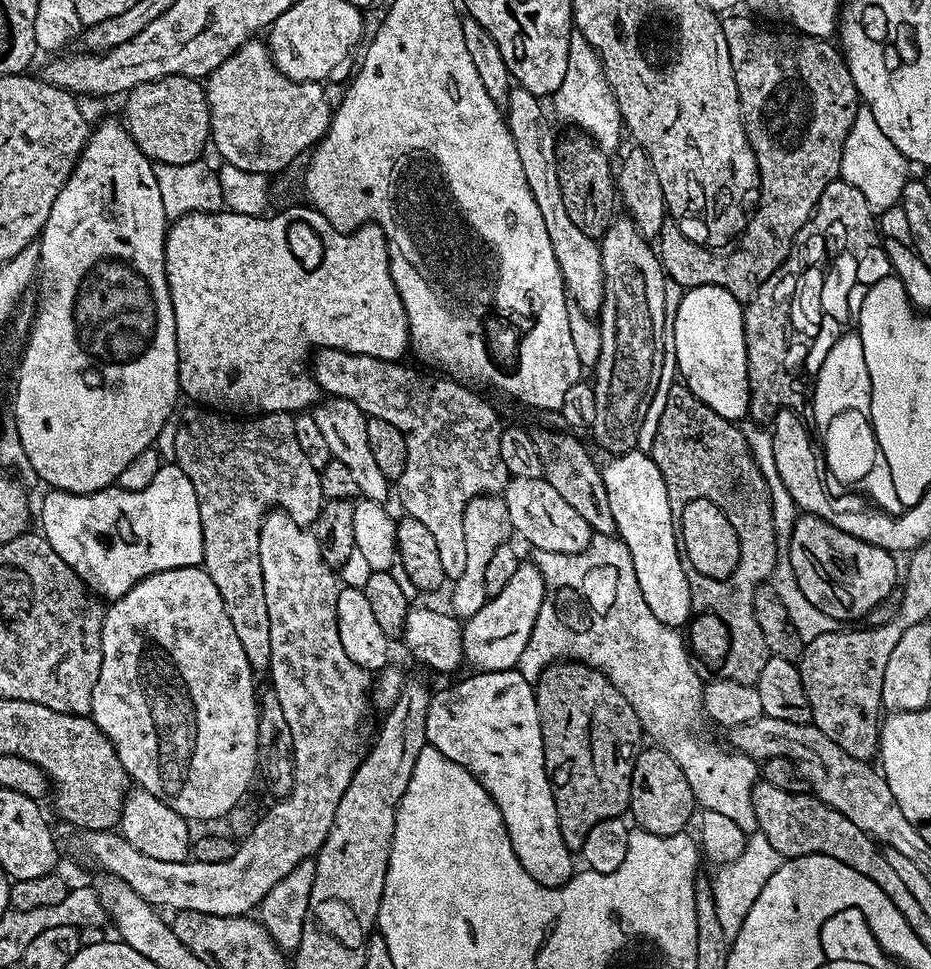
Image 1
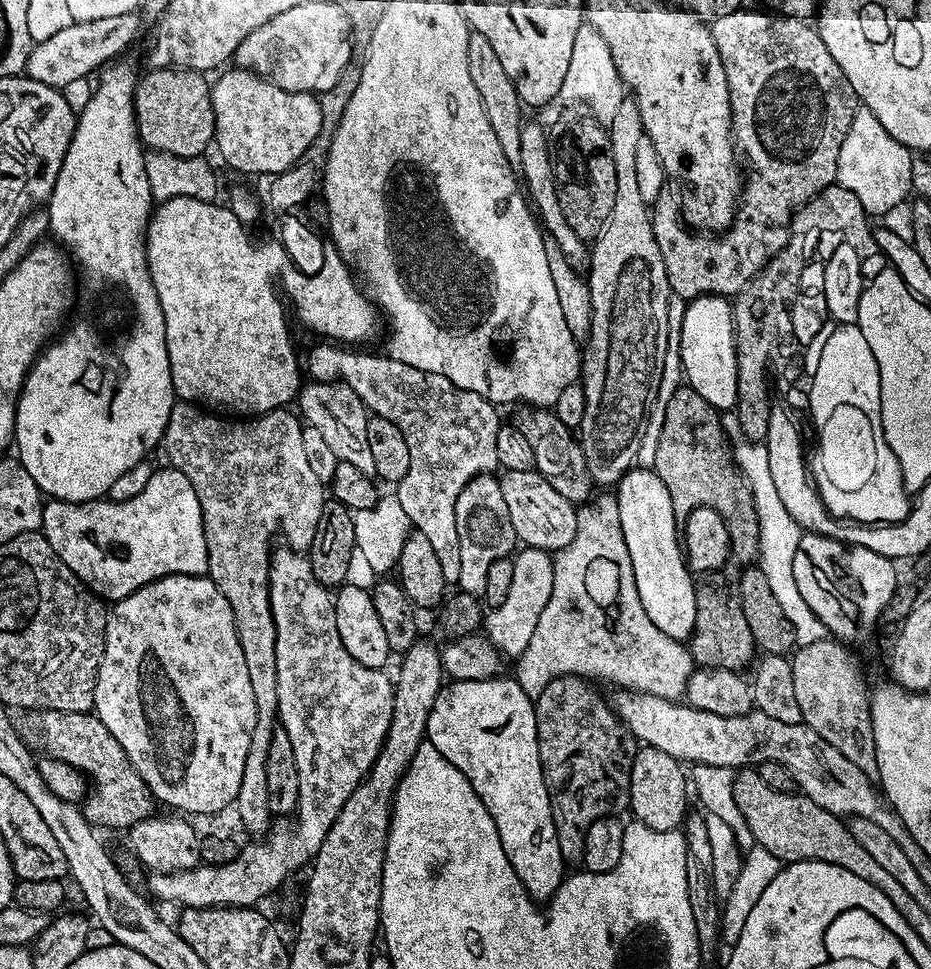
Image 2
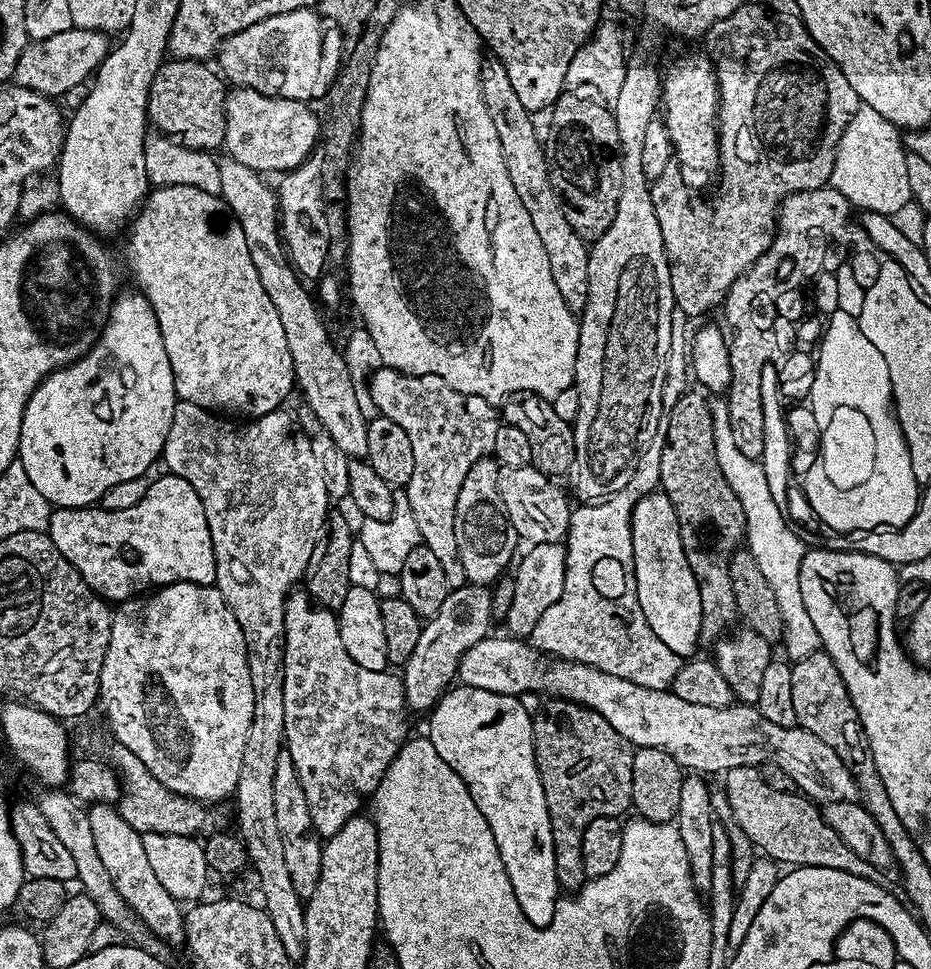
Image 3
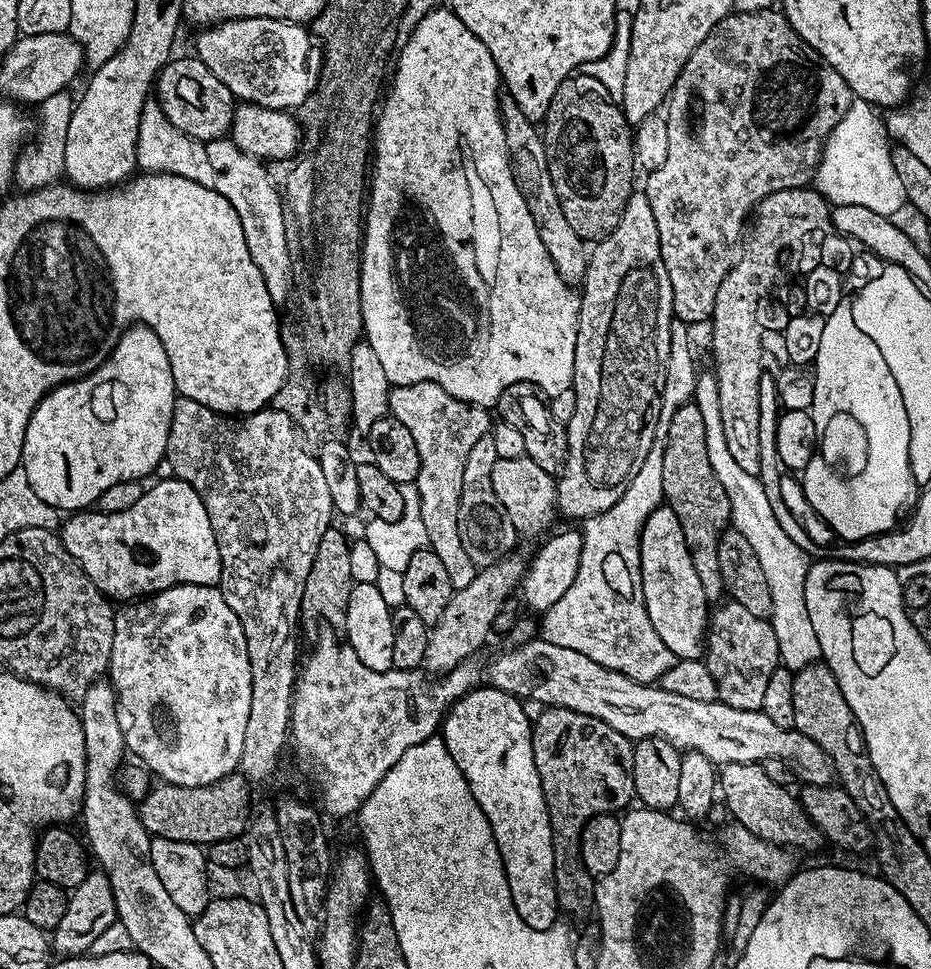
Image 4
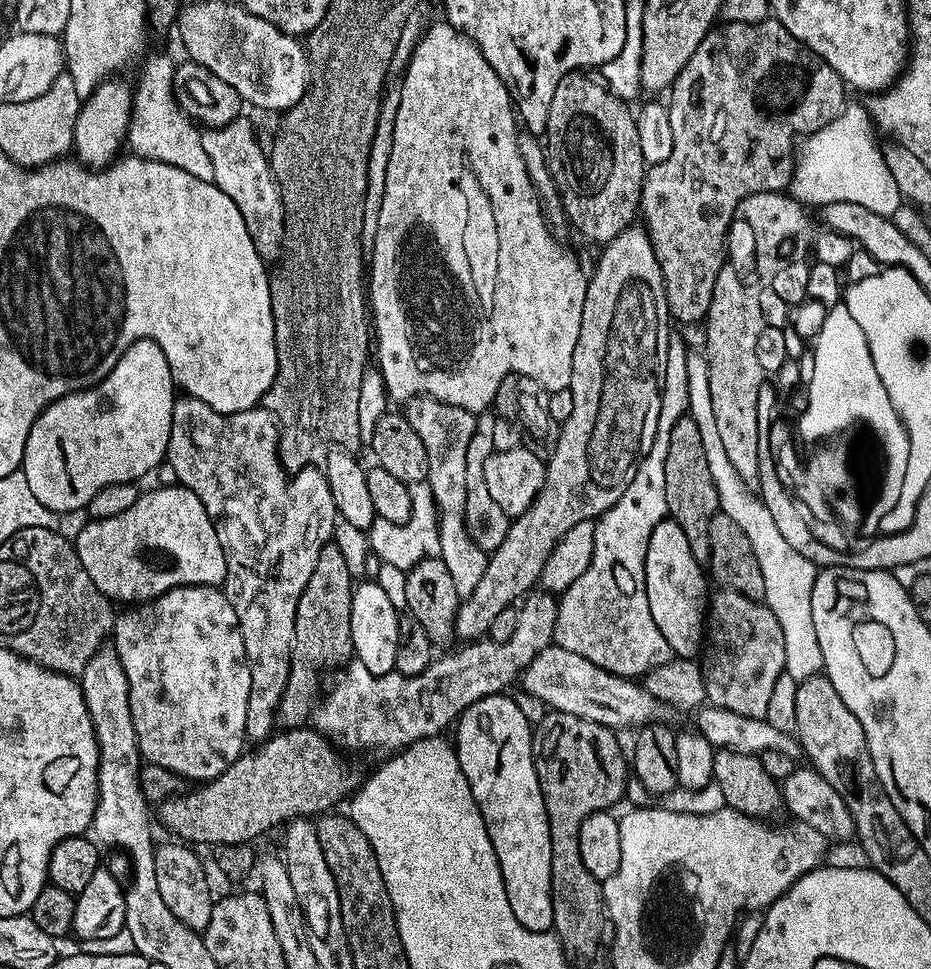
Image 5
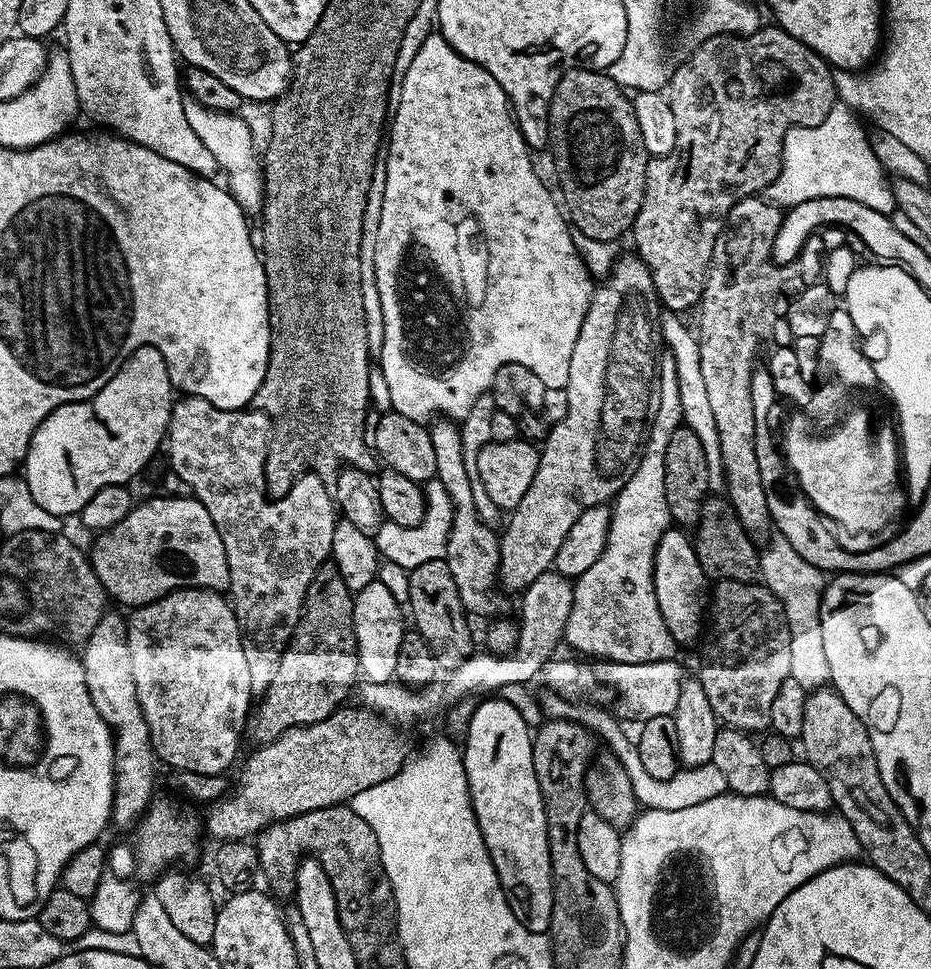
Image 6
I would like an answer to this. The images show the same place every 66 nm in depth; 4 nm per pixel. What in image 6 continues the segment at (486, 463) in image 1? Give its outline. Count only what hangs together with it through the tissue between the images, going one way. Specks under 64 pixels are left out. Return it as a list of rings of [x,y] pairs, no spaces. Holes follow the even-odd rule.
[[[440,418],[431,425],[430,431],[436,459],[435,479],[442,482],[452,499],[452,529],[448,535],[446,559],[450,574],[454,574],[454,586],[458,586],[458,594],[469,613],[492,612],[500,604],[499,598],[492,596],[492,591],[498,588],[500,541],[497,533],[492,533],[493,529],[476,512],[472,493],[474,476],[464,461],[464,443],[459,427],[447,418]]]

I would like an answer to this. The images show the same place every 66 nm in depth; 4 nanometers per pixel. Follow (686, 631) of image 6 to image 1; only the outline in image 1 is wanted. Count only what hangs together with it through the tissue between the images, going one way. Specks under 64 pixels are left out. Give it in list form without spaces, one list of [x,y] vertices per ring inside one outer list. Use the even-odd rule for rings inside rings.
[[[647,451],[621,452],[609,460],[612,461],[608,465],[605,463],[602,468],[607,503],[610,514],[614,514],[616,536],[630,550],[634,574],[638,574],[638,590],[642,590],[642,598],[646,598],[646,606],[650,606],[650,614],[654,614],[658,622],[677,630],[683,629],[691,618],[690,587],[687,586],[686,572],[675,544],[674,513],[670,506],[666,482]]]

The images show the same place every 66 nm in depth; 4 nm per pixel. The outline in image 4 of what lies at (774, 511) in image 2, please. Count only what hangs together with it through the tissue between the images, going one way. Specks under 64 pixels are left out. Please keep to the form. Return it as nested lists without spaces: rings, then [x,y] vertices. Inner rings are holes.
[[[701,371],[696,376],[696,385],[692,400],[702,410],[702,422],[706,426],[706,455],[710,458],[710,470],[722,482],[722,490],[726,490],[726,498],[730,498],[730,524],[736,528],[754,546],[754,554],[758,554],[758,563],[766,574],[766,582],[770,586],[772,615],[770,617],[773,630],[779,642],[779,656],[783,665],[817,663],[821,659],[821,646],[811,625],[809,611],[806,610],[805,582],[810,563],[809,553],[782,530],[778,518],[774,518],[774,506],[770,506],[770,498],[766,498],[766,490],[762,486],[756,472],[747,472],[738,466],[738,461],[730,455],[726,446],[726,434],[722,431],[722,406],[718,399],[718,382],[711,371]]]

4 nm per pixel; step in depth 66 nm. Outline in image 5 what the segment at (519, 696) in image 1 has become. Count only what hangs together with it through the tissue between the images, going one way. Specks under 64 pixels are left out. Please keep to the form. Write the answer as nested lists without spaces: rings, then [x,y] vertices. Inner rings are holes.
[[[508,694],[487,696],[474,702],[460,713],[455,721],[456,757],[462,766],[462,774],[470,782],[474,802],[478,802],[490,842],[496,851],[498,866],[502,870],[504,896],[510,898],[513,920],[531,932],[547,932],[552,928],[552,879],[550,878],[550,826],[538,774],[532,757],[533,725],[528,724],[524,712],[508,697]]]

